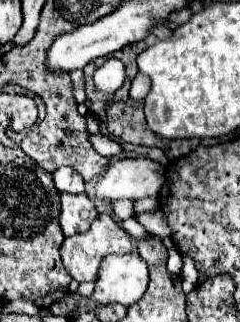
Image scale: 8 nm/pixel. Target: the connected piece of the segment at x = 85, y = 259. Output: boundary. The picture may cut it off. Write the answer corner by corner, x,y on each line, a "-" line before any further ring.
100,214
98,220
92,222
90,230
84,234
76,234
64,240
60,252
62,252
62,264
68,270
68,274
76,282
94,282
96,272
100,268
100,260
112,252
130,252
132,250
132,238
116,224
116,220
108,214

